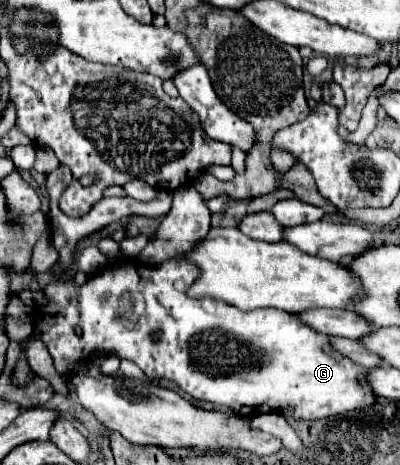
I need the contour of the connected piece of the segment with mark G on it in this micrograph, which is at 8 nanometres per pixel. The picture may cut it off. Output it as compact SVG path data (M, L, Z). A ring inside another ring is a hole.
M176 260L164 262L164 266L158 268L150 268L140 262L136 262L136 266L126 264L88 278L82 286L66 280L52 282L44 290L48 306L40 312L38 326L32 336L46 342L60 376L64 376L68 362L86 360L94 352L116 354L118 358L128 358L138 364L148 378L174 380L192 398L228 406L242 418L292 410L294 420L320 420L376 404L378 396L372 386L368 386L368 372L362 366L356 366L350 358L332 350L328 336L316 332L308 324L304 326L300 318L296 320L296 316L284 310L242 312L222 300L192 298L188 296L188 290L198 276L198 266L188 260ZM74 326L82 326L82 338L74 334ZM156 332L160 334L158 342L152 340L152 334Z

